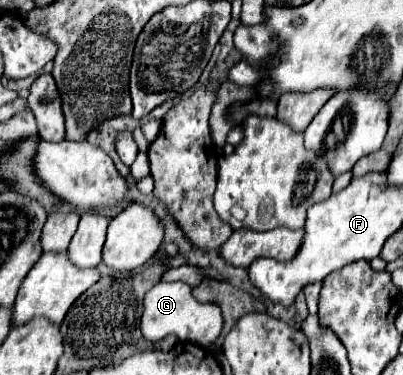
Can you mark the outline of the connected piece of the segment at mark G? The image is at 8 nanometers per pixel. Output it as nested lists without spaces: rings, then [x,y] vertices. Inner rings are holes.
[[[157,283],[143,301],[143,317],[141,317],[141,331],[145,339],[159,341],[167,335],[177,335],[181,341],[197,343],[201,347],[209,347],[223,329],[223,315],[219,305],[213,303],[199,303],[191,295],[191,287],[185,283]]]

